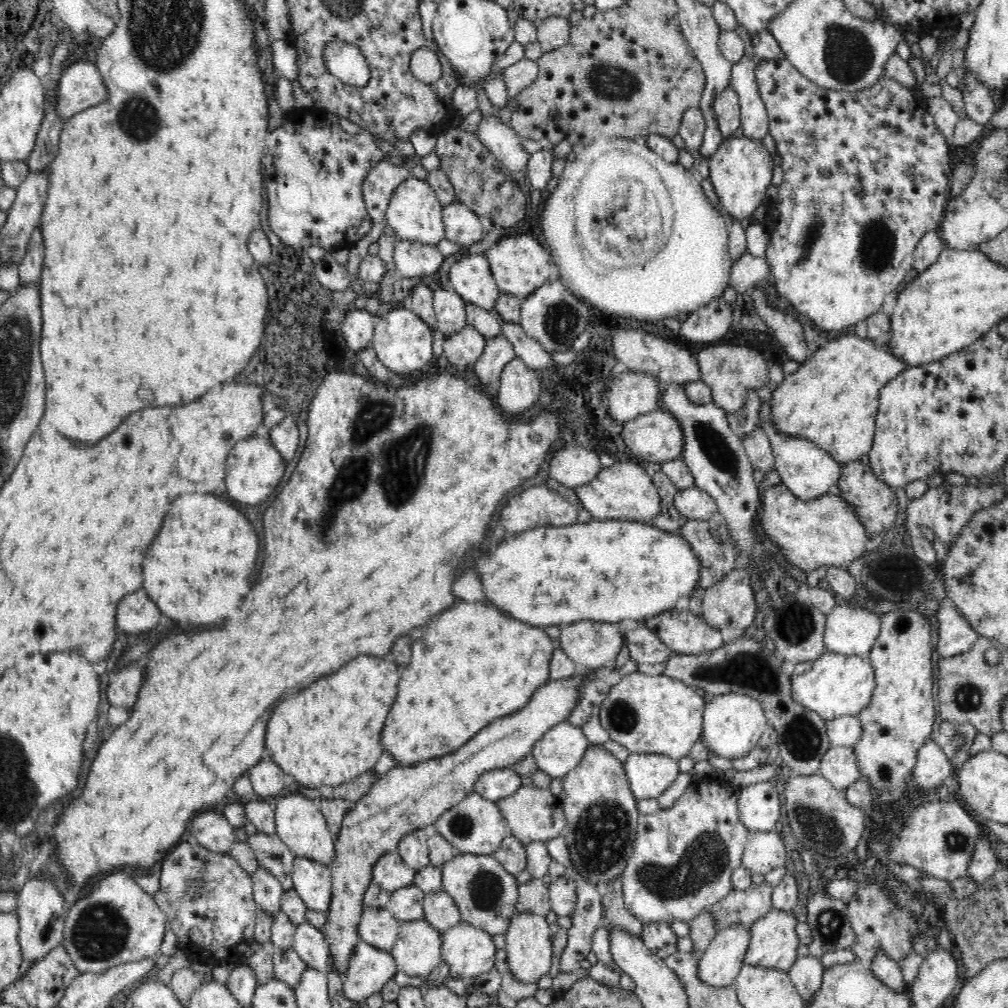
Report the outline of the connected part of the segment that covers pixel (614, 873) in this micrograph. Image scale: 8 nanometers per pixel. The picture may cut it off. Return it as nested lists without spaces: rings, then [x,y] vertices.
[[[590,745],[578,766],[573,768],[562,781],[564,786],[561,799],[567,821],[564,836],[568,851],[570,851],[571,864],[573,868],[576,868],[576,873],[580,877],[585,876],[590,883],[603,887],[622,876],[625,864],[630,856],[633,856],[636,831],[641,815],[636,806],[637,800],[630,790],[622,762],[612,756],[603,745]]]

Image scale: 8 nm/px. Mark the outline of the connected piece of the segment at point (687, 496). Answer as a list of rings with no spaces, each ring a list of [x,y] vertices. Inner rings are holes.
[[[689,487],[674,495],[674,508],[689,520],[710,520],[717,511],[716,501],[702,489]]]

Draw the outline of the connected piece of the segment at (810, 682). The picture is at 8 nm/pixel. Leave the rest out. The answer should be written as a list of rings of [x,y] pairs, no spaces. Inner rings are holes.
[[[842,602],[825,616],[823,641],[828,652],[822,653],[810,670],[790,676],[792,698],[826,721],[839,716],[856,717],[869,703],[875,687],[874,669],[868,655],[878,636],[881,618],[870,609],[853,608]]]

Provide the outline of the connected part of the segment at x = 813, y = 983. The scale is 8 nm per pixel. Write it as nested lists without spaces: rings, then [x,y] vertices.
[[[808,955],[797,958],[787,970],[787,975],[791,978],[805,1005],[811,1001],[812,995],[821,987],[824,969],[826,968],[820,959]]]

